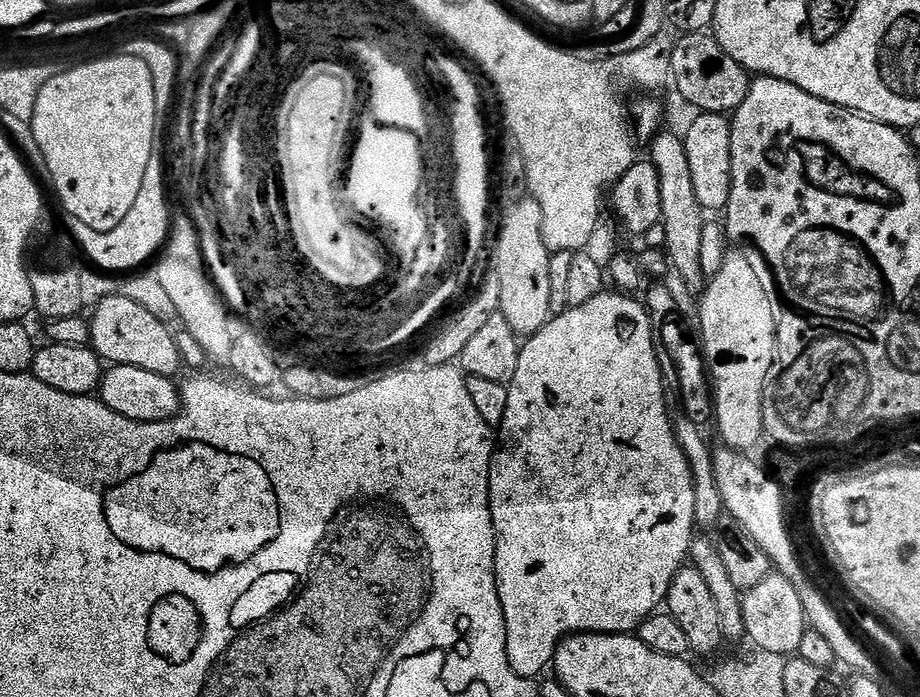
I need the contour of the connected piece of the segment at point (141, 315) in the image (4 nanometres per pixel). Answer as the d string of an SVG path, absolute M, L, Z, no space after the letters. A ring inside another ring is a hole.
M122 294L102 301L96 313L90 316L91 351L101 361L109 360L109 365L112 366L142 368L159 376L175 377L175 372L182 368L182 359L173 333L168 333L167 326L158 317L147 312L146 308Z

